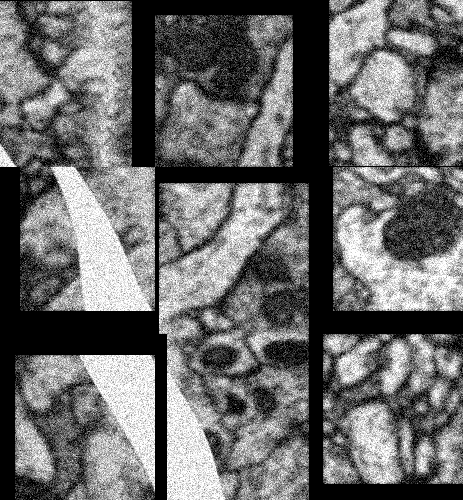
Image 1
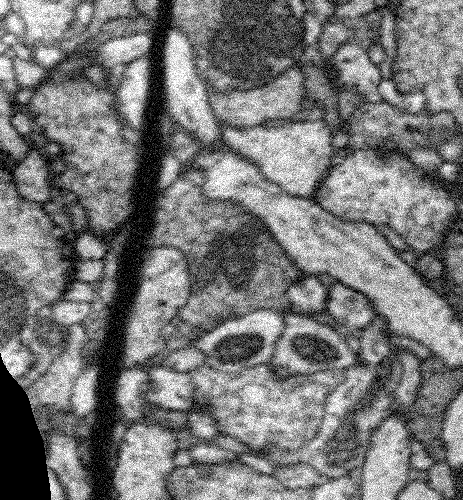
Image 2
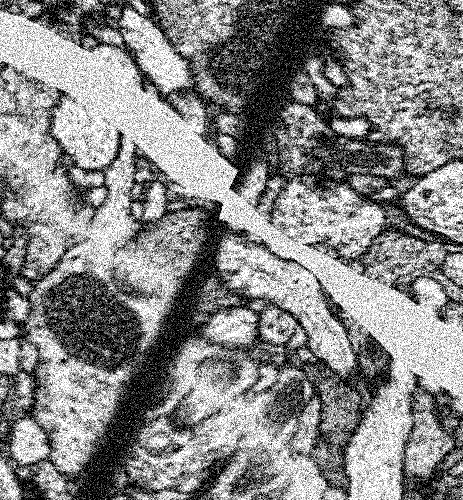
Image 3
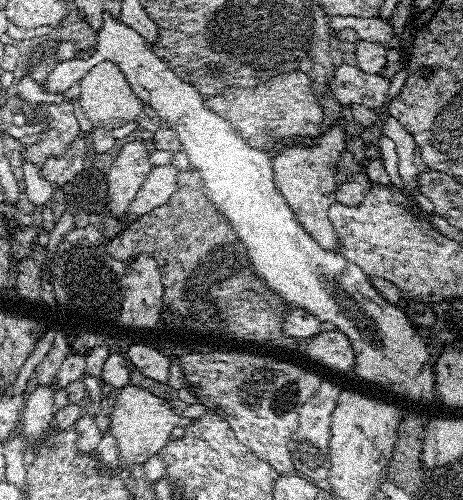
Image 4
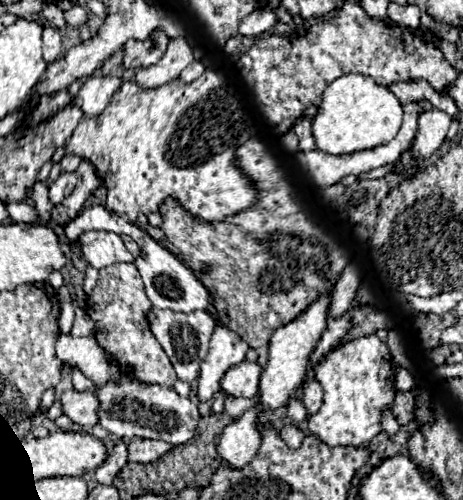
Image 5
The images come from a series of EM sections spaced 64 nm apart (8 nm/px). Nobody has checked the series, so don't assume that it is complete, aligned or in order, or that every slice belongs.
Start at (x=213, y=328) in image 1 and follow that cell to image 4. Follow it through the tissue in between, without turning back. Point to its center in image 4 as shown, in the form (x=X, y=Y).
(x=302, y=328)

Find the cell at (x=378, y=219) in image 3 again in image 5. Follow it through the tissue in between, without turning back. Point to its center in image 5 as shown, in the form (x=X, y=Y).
(x=356, y=375)

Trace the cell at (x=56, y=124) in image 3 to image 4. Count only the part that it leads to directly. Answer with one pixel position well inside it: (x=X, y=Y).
(x=106, y=98)

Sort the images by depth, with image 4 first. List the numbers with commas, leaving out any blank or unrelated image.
4, 1, 2, 3, 5

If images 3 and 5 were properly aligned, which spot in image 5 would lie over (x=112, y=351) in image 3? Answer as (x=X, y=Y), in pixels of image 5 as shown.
(x=179, y=154)

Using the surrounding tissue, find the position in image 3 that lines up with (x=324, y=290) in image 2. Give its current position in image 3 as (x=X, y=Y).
(x=255, y=311)

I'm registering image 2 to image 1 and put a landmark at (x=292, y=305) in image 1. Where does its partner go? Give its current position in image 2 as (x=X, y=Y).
(x=219, y=275)

